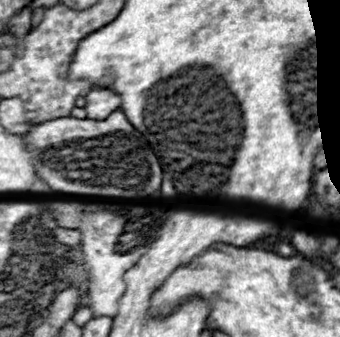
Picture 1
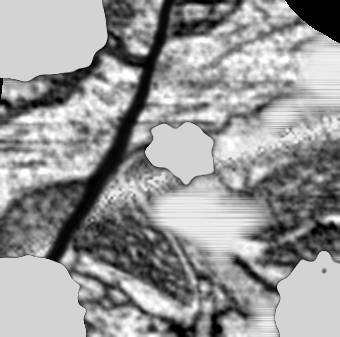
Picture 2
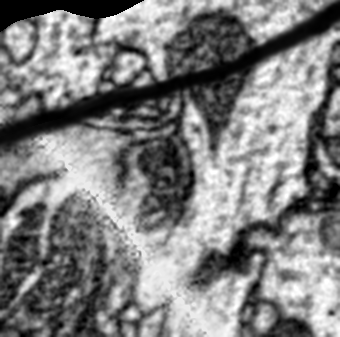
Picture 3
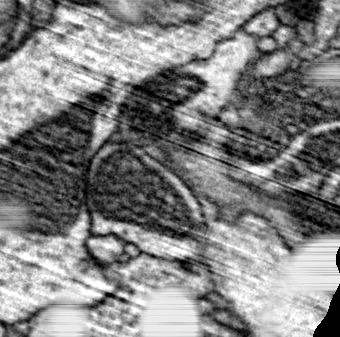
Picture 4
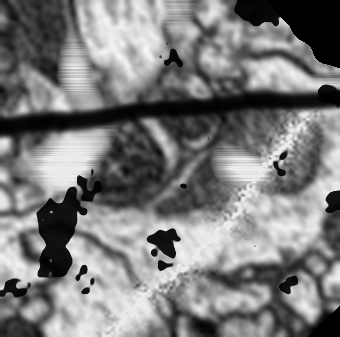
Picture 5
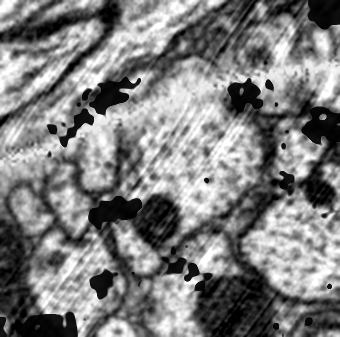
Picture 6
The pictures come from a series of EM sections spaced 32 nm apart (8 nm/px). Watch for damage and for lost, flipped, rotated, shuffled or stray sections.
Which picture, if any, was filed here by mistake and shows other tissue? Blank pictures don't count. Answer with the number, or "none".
6

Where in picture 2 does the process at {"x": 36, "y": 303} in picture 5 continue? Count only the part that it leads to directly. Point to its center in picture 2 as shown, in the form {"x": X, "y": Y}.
{"x": 191, "y": 12}

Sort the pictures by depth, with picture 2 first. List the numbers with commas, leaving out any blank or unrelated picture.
2, 3, 4, 1, 5

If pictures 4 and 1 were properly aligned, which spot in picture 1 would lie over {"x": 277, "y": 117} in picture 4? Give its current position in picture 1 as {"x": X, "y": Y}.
{"x": 33, "y": 262}

